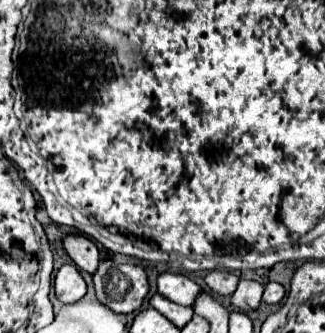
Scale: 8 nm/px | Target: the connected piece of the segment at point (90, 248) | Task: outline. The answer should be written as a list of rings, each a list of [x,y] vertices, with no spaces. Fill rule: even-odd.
[[[68,235],[64,239],[64,249],[72,257],[72,261],[76,263],[78,269],[82,269],[90,275],[96,273],[96,267],[100,263],[100,255],[98,255],[96,245],[90,239],[86,239],[82,235]]]

